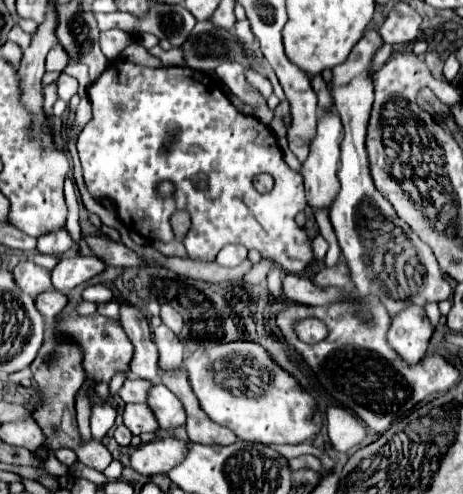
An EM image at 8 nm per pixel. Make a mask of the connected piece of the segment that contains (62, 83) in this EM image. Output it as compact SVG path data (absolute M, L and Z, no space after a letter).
M61 74L59 80L57 80L57 96L65 102L69 102L73 96L77 94L77 80L67 76L67 74Z

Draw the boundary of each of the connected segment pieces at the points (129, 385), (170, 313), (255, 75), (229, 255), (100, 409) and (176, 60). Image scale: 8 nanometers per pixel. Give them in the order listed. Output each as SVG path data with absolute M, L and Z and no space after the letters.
M127 378L117 396L119 396L125 404L127 404L127 402L145 402L145 396L147 396L149 388L151 388L151 382L147 382L147 380Z
M163 304L163 306L161 306L159 316L161 316L163 324L165 324L165 326L169 326L175 334L179 334L179 332L181 332L181 328L183 328L183 318L181 318L181 314L179 314L179 312L175 312L171 306Z
M247 68L245 70L245 78L247 78L247 82L267 100L271 94L273 94L273 88L271 88L271 82L265 78L265 76L261 76L259 72L255 72L255 70L251 70L251 68Z
M225 246L221 248L221 252L217 254L217 264L225 266L225 268L235 268L239 266L243 260L247 258L247 248L245 246Z
M97 400L91 408L91 434L93 440L101 442L105 438L105 434L113 428L115 424L115 408L111 408L111 404L107 400Z
M155 46L149 50L153 56L157 56L165 66L179 66L183 64L183 54L177 50L177 48L171 48L171 50L163 50L161 46Z

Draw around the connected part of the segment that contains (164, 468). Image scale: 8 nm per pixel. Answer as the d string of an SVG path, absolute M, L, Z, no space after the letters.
M157 438L153 442L143 444L141 448L135 448L129 456L129 466L133 472L141 476L153 476L153 474L165 474L171 470L171 466L177 466L177 462L183 460L185 454L185 442L177 438Z

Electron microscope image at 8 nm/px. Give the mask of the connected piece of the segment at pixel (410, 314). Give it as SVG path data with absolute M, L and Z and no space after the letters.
M407 306L393 316L389 328L389 344L407 362L419 362L427 352L427 344L433 336L433 324L419 306Z

